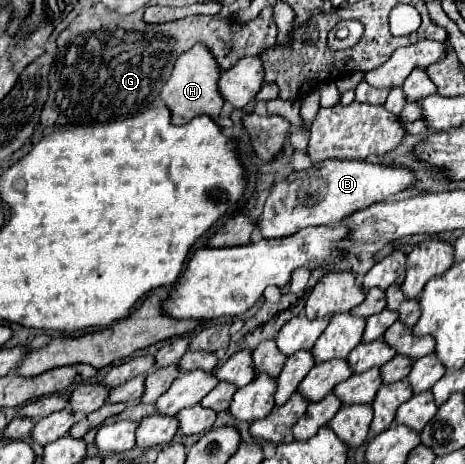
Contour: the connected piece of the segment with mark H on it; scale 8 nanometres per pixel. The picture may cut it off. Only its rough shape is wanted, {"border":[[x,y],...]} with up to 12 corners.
{"border":[[199,43],[175,61],[161,101],[175,125],[221,115],[221,69]]}

